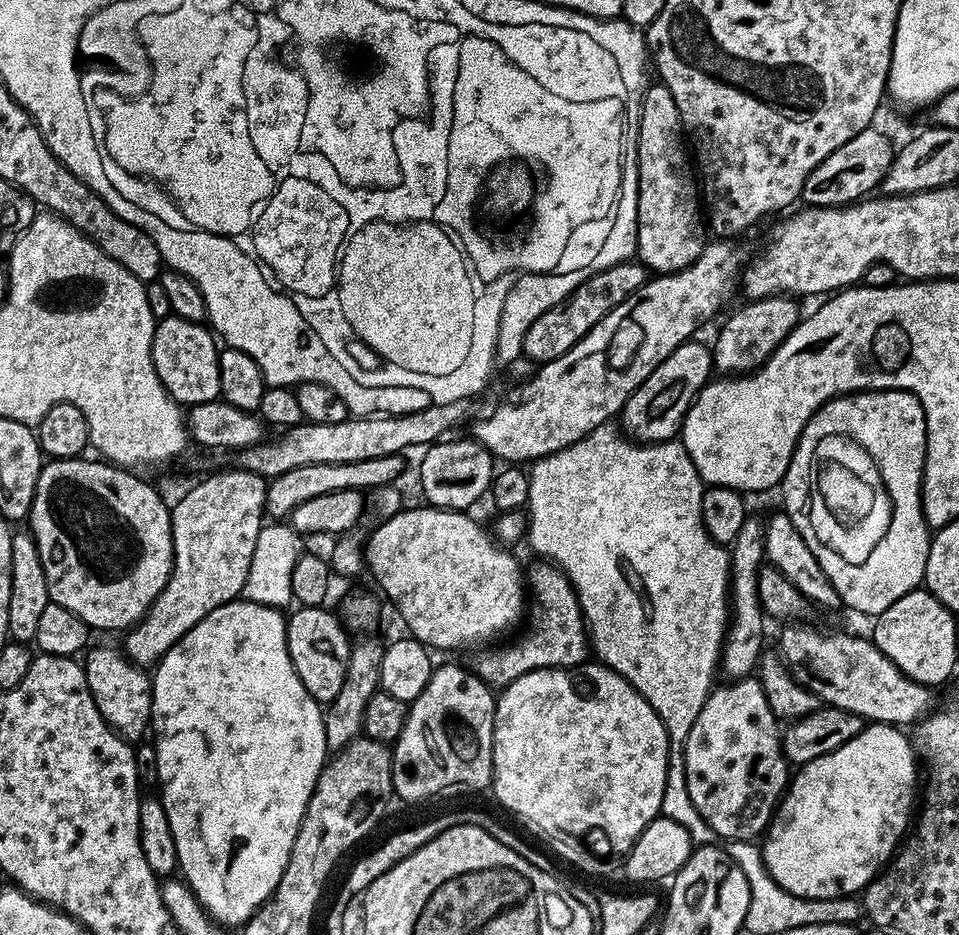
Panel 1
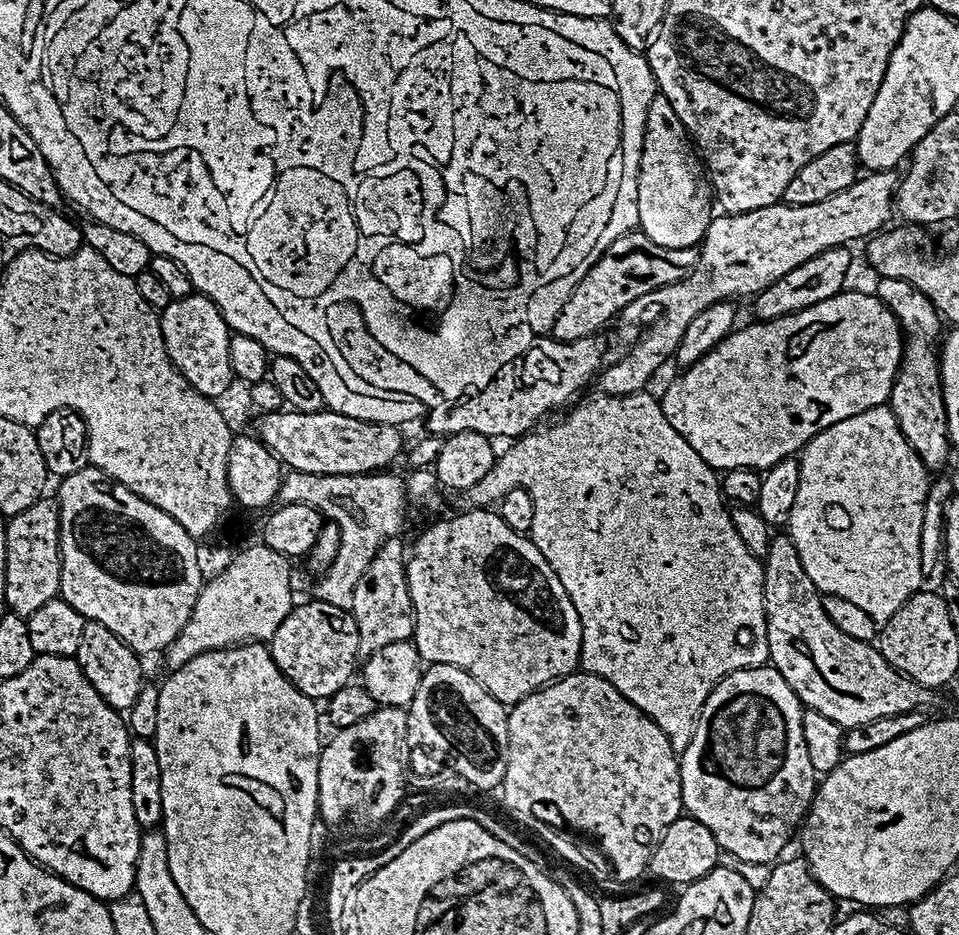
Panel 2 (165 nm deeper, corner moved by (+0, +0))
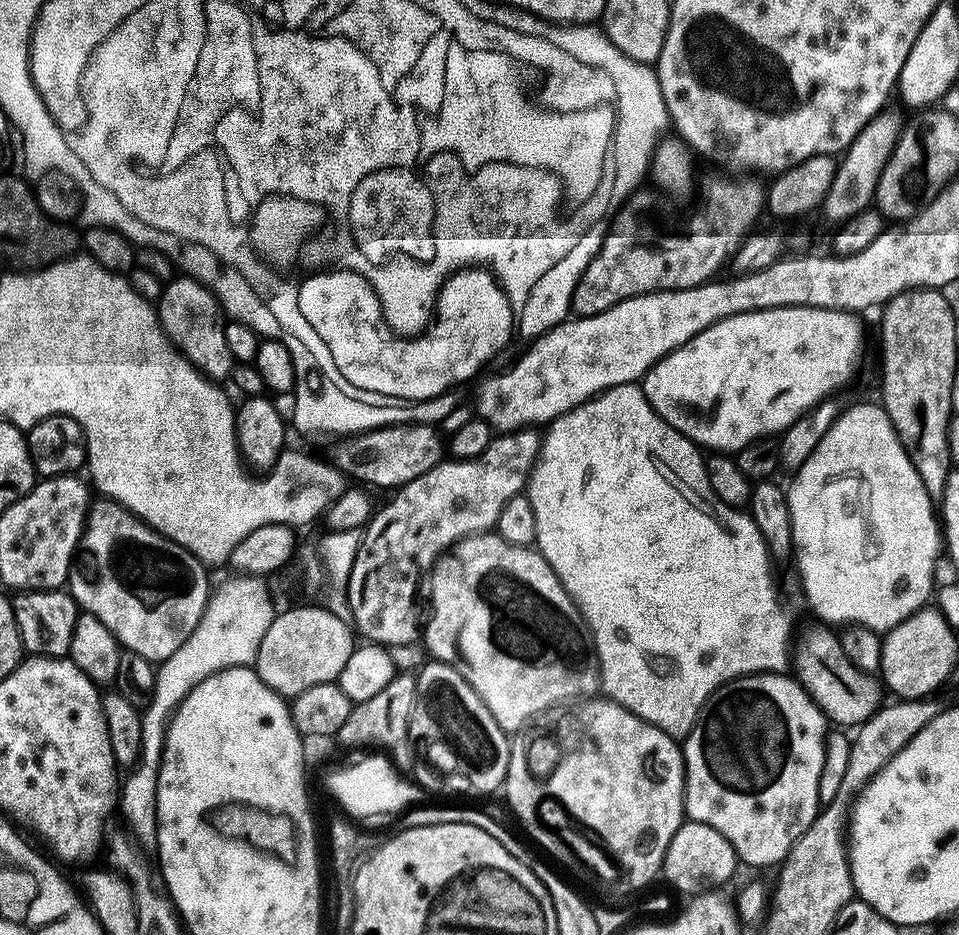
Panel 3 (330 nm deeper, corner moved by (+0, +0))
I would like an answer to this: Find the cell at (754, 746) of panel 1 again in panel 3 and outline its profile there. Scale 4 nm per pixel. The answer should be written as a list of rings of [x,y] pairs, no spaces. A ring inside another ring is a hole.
[[[744,675],[721,685],[700,709],[700,715],[696,718],[696,725],[692,727],[692,733],[686,737],[682,744],[684,753],[684,810],[687,819],[718,830],[718,834],[722,834],[722,838],[726,838],[733,850],[736,851],[737,861],[741,865],[749,864],[752,868],[768,868],[771,864],[773,866],[779,865],[787,858],[788,851],[792,849],[796,839],[815,822],[816,813],[821,807],[818,798],[818,778],[822,774],[822,762],[824,761],[824,741],[826,739],[824,724],[826,725],[824,713],[810,699],[807,690],[800,685],[800,681],[791,675]]]

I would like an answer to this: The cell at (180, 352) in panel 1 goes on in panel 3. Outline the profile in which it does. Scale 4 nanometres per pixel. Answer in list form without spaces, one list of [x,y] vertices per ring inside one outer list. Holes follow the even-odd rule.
[[[184,274],[164,284],[164,292],[158,301],[158,319],[168,337],[169,344],[183,354],[200,375],[213,382],[224,382],[231,377],[234,361],[230,346],[226,346],[224,326],[226,317],[212,293],[212,289]]]

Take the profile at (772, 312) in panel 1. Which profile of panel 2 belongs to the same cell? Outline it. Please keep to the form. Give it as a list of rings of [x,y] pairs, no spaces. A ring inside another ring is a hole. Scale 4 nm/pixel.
[[[848,246],[838,248],[827,248],[825,252],[818,253],[814,258],[802,262],[790,274],[782,274],[770,286],[766,286],[756,293],[754,303],[756,303],[757,321],[773,320],[779,316],[790,316],[793,312],[801,312],[803,308],[814,306],[831,296],[845,291],[848,280],[848,271],[852,268],[852,251]]]

